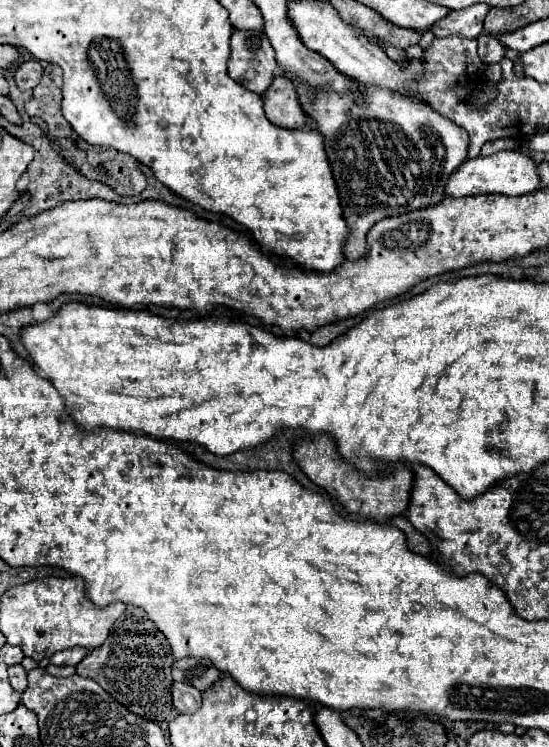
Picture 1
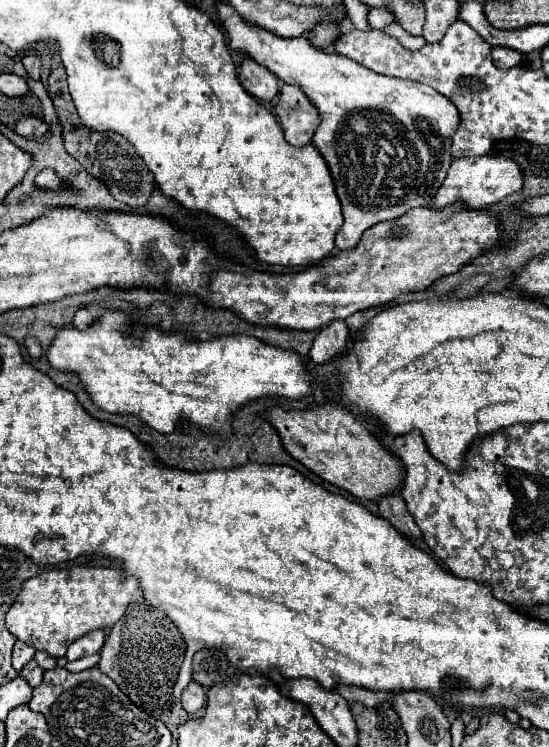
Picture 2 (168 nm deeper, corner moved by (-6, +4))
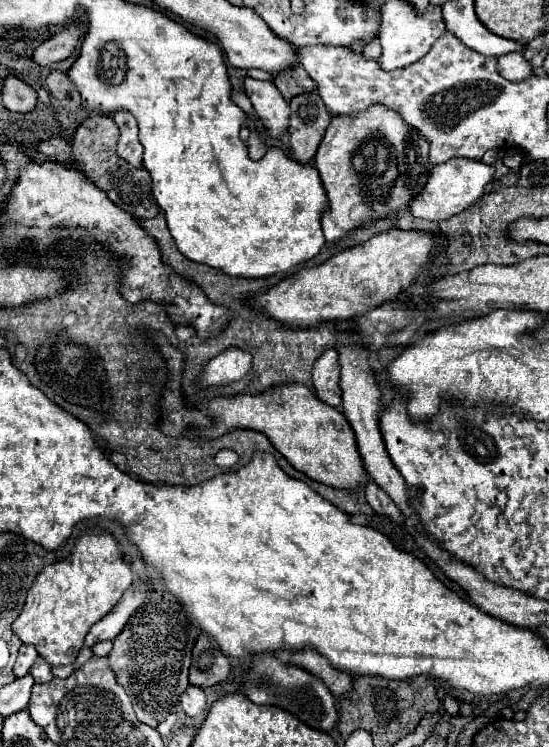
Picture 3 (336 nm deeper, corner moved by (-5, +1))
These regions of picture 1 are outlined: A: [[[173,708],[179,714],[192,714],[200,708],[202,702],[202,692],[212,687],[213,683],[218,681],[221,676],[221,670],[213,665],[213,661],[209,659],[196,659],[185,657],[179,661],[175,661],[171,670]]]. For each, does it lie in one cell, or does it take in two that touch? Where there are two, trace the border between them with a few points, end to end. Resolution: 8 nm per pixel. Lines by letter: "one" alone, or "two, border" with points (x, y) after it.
A: two, border (175, 682), (186, 682), (201, 692)

